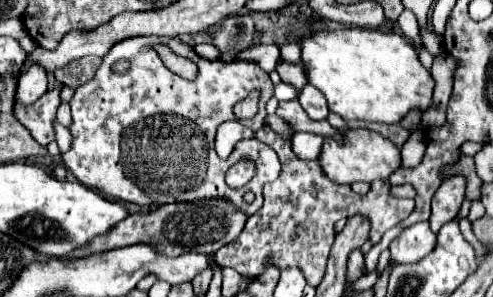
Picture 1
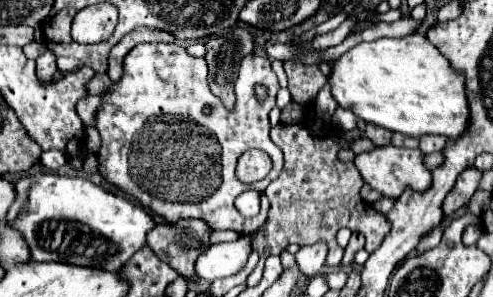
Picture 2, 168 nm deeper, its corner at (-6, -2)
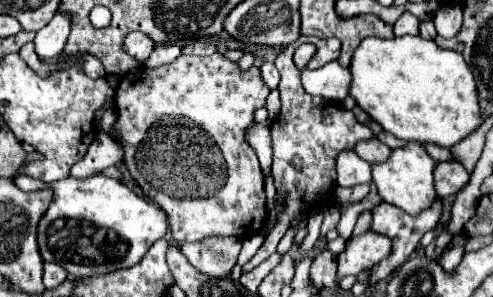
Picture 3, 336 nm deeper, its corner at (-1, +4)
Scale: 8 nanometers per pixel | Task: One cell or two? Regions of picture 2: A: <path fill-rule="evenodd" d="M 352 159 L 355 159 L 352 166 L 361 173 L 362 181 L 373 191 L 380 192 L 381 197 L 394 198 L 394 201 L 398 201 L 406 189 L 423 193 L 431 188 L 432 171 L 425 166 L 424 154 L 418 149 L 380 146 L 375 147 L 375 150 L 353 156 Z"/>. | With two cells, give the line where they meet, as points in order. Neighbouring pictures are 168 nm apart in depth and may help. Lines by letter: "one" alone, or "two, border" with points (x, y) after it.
A: one

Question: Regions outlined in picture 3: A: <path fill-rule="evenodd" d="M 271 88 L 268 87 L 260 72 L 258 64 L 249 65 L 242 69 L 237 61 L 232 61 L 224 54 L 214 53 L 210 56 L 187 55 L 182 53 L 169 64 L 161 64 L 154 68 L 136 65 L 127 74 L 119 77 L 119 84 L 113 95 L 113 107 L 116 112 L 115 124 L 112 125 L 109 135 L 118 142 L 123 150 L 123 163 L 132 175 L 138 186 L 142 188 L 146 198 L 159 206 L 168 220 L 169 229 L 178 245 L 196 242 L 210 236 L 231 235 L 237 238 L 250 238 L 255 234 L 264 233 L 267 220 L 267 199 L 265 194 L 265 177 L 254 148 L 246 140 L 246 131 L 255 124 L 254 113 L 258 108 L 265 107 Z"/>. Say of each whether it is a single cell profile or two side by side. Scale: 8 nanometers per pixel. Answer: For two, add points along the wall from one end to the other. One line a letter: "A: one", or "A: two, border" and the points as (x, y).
A: one

